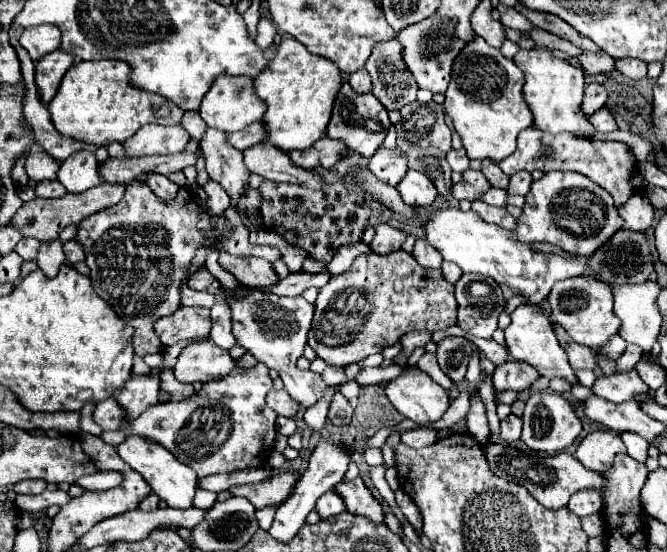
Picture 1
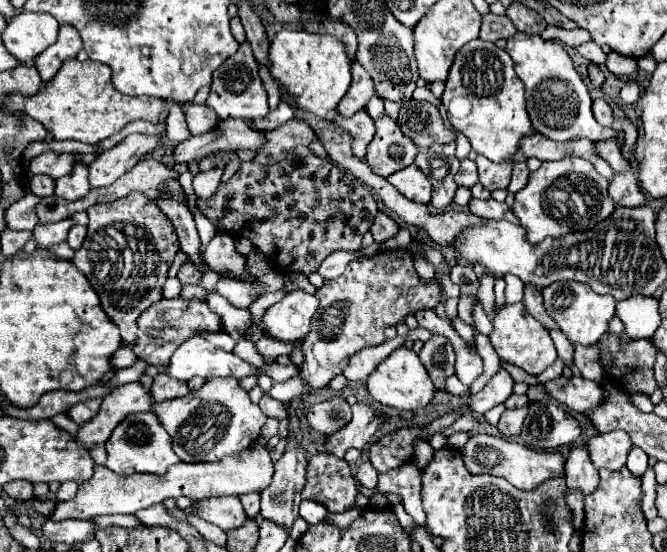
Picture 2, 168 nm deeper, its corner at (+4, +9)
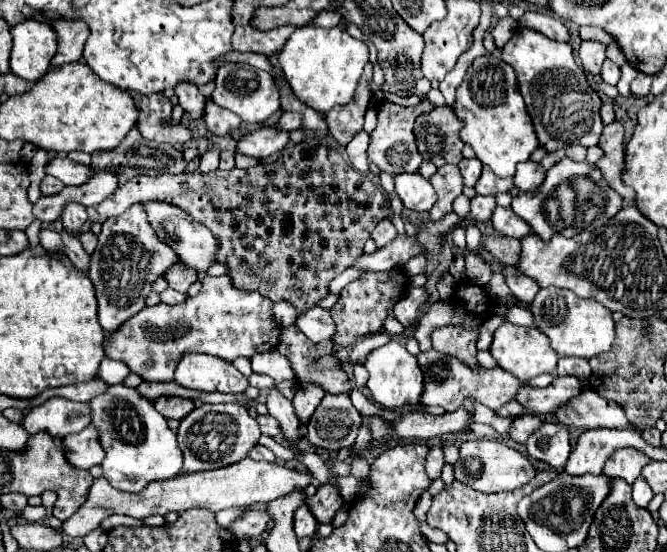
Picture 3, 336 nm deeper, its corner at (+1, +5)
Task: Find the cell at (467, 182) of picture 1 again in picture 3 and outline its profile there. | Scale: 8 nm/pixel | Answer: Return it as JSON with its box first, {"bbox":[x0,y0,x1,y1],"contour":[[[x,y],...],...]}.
{"bbox":[459,158,483,186],"contour":[[[471,158],[471,160],[461,160],[459,162],[459,168],[461,168],[461,174],[463,174],[463,180],[465,180],[465,186],[475,186],[475,182],[479,180],[481,176],[481,170],[483,170],[483,164],[477,160],[477,158]]]}

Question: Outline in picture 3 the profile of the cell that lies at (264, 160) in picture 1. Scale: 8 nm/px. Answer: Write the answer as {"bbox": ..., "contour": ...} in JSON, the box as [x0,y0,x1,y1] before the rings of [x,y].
{"bbox":[203,98,241,136],"contour":[[[207,98],[203,120],[207,120],[209,132],[213,132],[213,134],[217,134],[217,136],[229,134],[229,132],[233,132],[233,130],[237,130],[237,128],[241,126],[241,120],[239,120],[233,112],[229,112],[229,110],[225,110],[225,108],[221,108],[221,106],[217,106],[211,98]]]}

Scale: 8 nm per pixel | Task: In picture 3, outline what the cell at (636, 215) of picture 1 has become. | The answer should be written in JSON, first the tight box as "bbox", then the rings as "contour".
{"bbox":[597,120,635,204],"contour":[[[613,120],[611,124],[605,124],[601,138],[599,138],[599,148],[603,150],[603,158],[597,162],[597,168],[601,170],[603,178],[609,182],[613,190],[617,190],[627,204],[635,202],[635,192],[631,186],[623,184],[623,134],[625,128],[619,120]]]}

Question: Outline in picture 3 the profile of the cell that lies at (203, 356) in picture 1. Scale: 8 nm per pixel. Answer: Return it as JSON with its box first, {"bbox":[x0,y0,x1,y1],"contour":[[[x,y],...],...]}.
{"bbox":[175,354,247,392],"contour":[[[187,354],[175,370],[175,382],[199,392],[245,392],[247,378],[231,364],[209,354]]]}

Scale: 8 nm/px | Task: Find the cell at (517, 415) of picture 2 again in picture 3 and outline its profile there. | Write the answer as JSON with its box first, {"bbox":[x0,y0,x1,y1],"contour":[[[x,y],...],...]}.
{"bbox":[509,414,543,444],"contour":[[[521,414],[521,416],[517,416],[517,418],[513,420],[513,426],[511,426],[511,430],[509,430],[509,436],[511,436],[515,442],[525,444],[527,438],[529,438],[535,430],[539,430],[541,424],[543,424],[543,422],[541,422],[541,416],[537,416],[537,414]]]}

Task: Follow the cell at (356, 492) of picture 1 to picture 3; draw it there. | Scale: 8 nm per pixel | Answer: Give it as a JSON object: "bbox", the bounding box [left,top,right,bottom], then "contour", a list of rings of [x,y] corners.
{"bbox":[309,484,343,524],"contour":[[[333,484],[319,486],[315,496],[309,498],[309,510],[319,524],[329,524],[341,506],[343,506],[343,500]]]}

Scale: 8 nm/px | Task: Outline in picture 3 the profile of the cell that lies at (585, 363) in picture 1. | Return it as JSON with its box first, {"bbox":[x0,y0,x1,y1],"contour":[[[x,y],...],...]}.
{"bbox":[501,266,539,304],"contour":[[[505,266],[501,270],[501,274],[505,276],[507,286],[511,288],[513,296],[519,300],[525,300],[527,304],[531,304],[531,298],[535,298],[535,294],[539,292],[539,286],[533,278],[527,278],[525,274],[521,274],[517,268],[513,266]]]}

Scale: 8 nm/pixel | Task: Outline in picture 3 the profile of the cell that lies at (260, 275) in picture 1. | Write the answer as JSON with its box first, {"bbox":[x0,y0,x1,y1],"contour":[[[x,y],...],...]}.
{"bbox":[143,202,219,272],"contour":[[[143,202],[143,208],[147,212],[147,222],[155,230],[157,238],[161,242],[165,242],[167,246],[171,246],[173,252],[177,254],[177,258],[183,264],[195,268],[197,272],[205,272],[209,266],[213,266],[211,258],[213,258],[219,242],[217,242],[217,238],[205,226],[201,226],[191,216],[187,216],[185,210],[181,210],[175,204],[169,204],[169,202]]]}

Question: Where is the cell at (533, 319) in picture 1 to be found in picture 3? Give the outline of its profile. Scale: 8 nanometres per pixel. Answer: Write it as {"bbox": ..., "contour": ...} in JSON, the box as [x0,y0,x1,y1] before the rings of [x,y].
{"bbox":[489,322,559,382],"contour":[[[505,322],[503,326],[495,330],[489,352],[503,370],[515,374],[521,382],[529,382],[531,378],[539,374],[555,374],[557,360],[559,360],[555,350],[551,350],[549,346],[549,338],[543,332],[535,328],[527,328],[527,326],[517,326],[511,322]]]}

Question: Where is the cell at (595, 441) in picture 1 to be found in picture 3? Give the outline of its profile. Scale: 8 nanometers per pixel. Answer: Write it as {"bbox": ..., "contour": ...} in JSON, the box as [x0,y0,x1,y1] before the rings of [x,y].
{"bbox":[603,448,649,484],"contour":[[[623,448],[617,450],[615,454],[611,454],[611,458],[605,462],[603,472],[611,478],[621,478],[627,484],[633,484],[643,466],[649,462],[649,458],[645,454],[639,454],[639,450],[631,450],[631,448]]]}

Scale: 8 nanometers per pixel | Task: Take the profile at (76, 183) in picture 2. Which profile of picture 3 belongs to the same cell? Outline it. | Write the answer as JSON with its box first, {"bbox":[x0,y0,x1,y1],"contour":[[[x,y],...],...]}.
{"bbox":[63,204,87,236],"contour":[[[71,204],[67,206],[67,210],[63,210],[63,230],[67,230],[71,236],[79,236],[85,222],[87,222],[87,210],[79,204]]]}

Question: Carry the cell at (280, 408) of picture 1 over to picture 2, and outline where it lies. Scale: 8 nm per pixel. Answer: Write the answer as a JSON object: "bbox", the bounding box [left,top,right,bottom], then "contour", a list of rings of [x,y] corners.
{"bbox":[258,394,288,420],"contour":[[[264,394],[264,396],[260,398],[258,406],[264,410],[264,414],[266,414],[266,416],[274,416],[274,418],[280,418],[280,420],[288,418],[288,408],[284,406],[284,402],[274,400],[274,398],[272,398],[272,396],[268,396],[268,394]]]}

